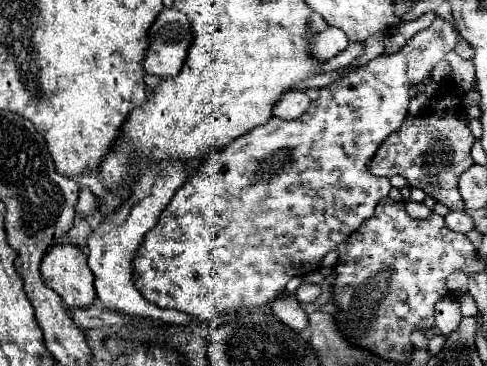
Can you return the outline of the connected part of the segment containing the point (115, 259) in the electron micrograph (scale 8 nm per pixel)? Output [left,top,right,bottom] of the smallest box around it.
[87,160,201,325]

